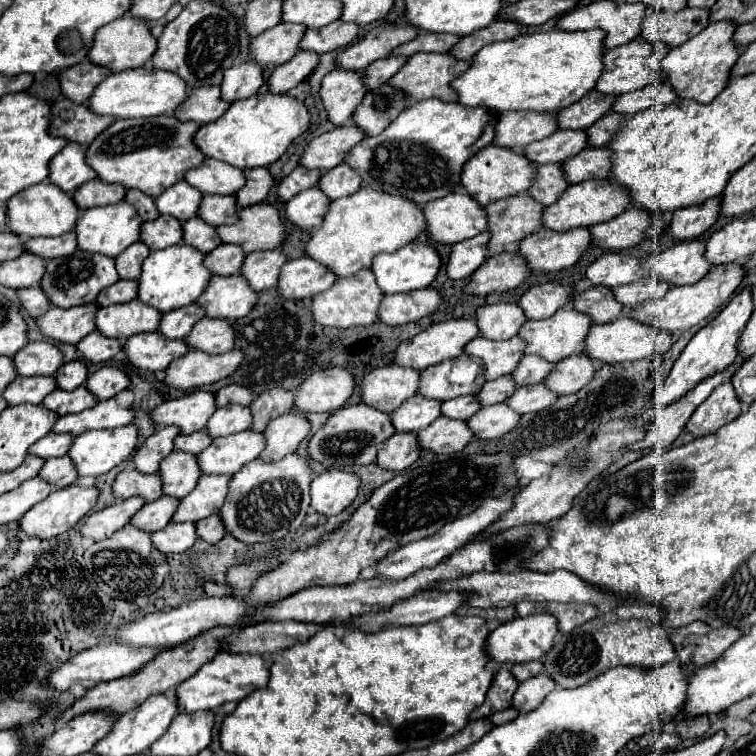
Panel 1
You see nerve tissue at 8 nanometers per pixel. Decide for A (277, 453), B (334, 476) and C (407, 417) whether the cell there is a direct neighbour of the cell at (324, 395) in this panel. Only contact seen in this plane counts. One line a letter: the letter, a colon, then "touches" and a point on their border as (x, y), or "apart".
A: touches (298, 413)
B: apart
C: apart

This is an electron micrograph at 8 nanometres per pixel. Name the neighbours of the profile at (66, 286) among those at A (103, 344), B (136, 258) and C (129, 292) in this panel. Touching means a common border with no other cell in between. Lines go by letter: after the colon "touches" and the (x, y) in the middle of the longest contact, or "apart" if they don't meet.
A: apart
B: touches (115, 269)
C: touches (105, 288)

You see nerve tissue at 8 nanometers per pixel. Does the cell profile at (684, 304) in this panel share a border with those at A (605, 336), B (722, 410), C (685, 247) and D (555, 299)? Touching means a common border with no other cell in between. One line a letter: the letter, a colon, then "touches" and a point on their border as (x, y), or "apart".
A: touches (654, 327)
B: apart
C: touches (694, 282)
D: apart

